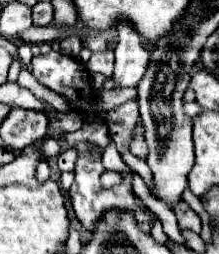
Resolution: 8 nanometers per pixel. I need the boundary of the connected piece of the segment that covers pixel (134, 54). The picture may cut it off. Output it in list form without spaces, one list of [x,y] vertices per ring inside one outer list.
[[[128,23],[118,25],[118,35],[120,39],[114,49],[116,69],[114,69],[112,81],[116,83],[116,89],[138,87],[142,77],[146,75],[146,69],[150,63],[150,51],[142,45],[142,39],[134,35]]]

